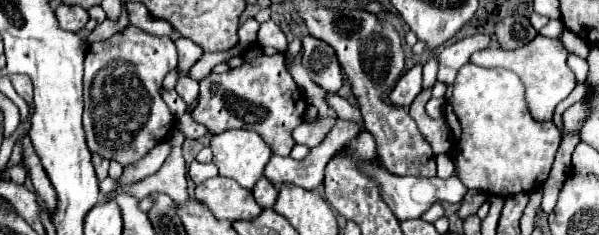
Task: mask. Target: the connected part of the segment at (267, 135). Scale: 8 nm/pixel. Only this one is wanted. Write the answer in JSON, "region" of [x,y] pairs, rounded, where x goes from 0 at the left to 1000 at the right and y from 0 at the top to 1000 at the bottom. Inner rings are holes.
{"region":[[[421,196],[407,221],[411,264],[404,289],[391,289],[381,315],[347,315],[334,340],[334,426],[321,502],[341,528],[351,570],[364,570],[384,545],[407,545],[434,570],[441,604],[464,664],[481,664],[491,630],[487,553],[508,511],[511,417],[508,391],[494,366],[487,323],[477,298],[474,230],[437,238],[434,196]],[[364,357],[364,383],[354,391],[354,366]]]}

